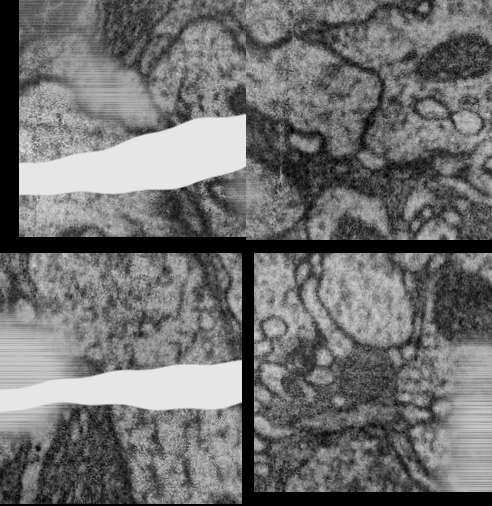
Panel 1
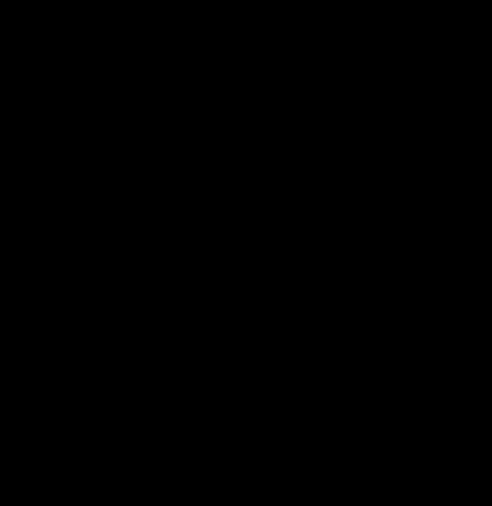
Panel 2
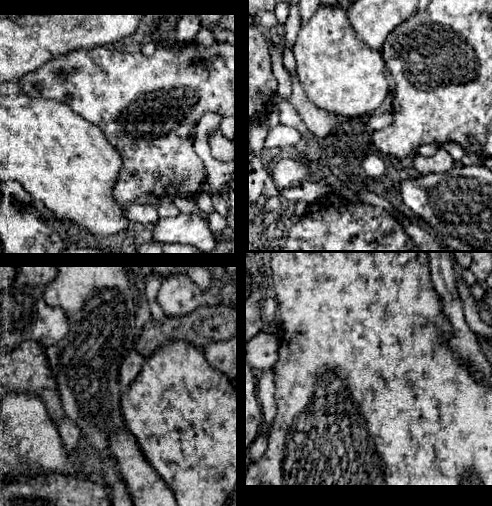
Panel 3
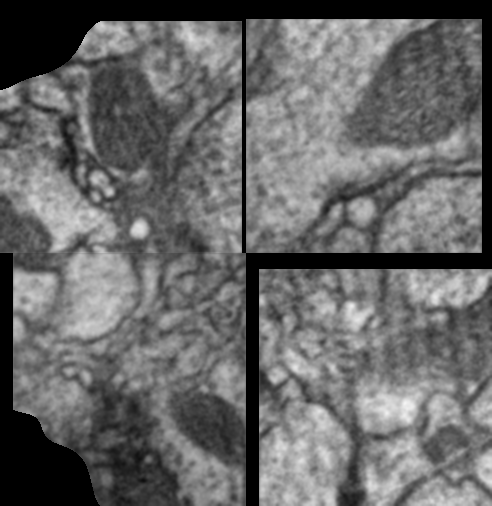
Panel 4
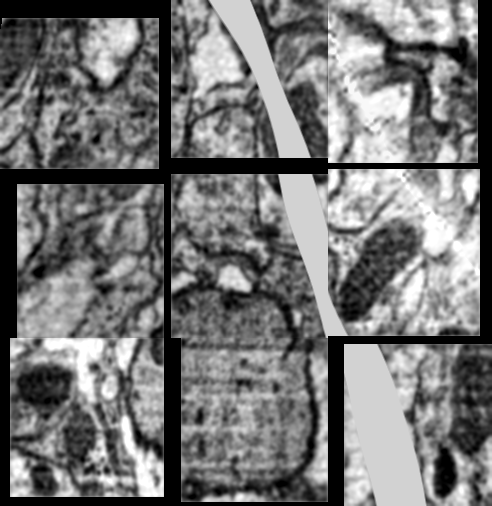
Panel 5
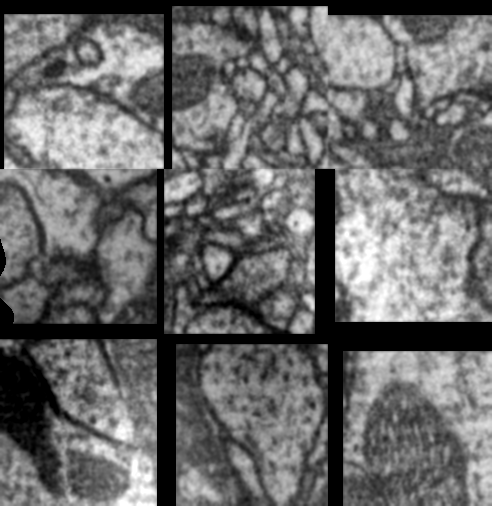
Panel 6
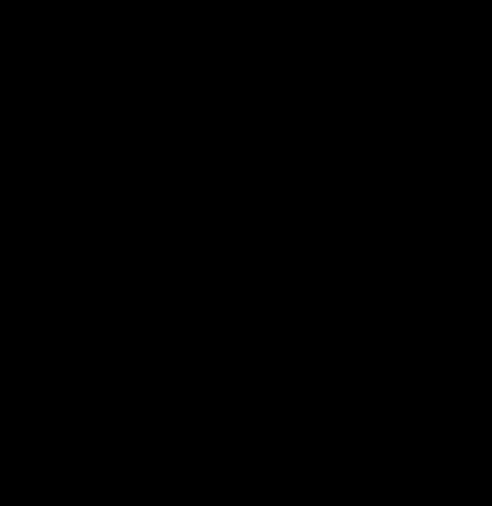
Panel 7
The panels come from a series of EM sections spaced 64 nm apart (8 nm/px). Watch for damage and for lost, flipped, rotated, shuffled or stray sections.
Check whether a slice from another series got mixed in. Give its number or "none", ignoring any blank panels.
5

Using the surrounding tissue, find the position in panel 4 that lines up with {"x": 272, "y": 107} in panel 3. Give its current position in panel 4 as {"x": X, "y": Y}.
{"x": 158, "y": 327}

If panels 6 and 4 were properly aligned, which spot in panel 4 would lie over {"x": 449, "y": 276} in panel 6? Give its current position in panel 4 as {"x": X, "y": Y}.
{"x": 272, "y": 108}

